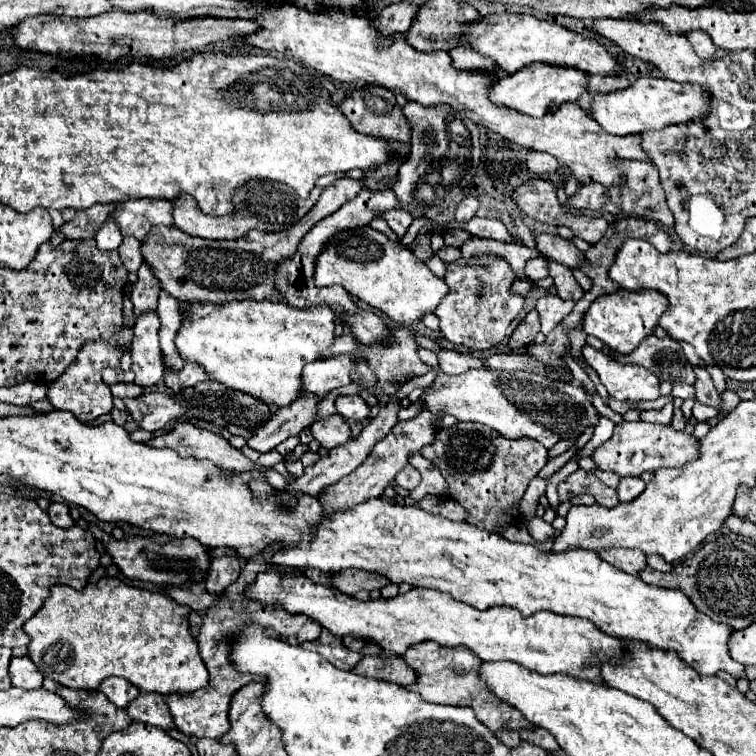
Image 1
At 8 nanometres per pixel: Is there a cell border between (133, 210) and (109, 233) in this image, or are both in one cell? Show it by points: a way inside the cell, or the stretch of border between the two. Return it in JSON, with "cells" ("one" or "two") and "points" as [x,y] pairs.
{"cells":"two","points":[[110,217],[115,219],[115,222],[117,223],[117,226],[120,228],[123,237]]}

